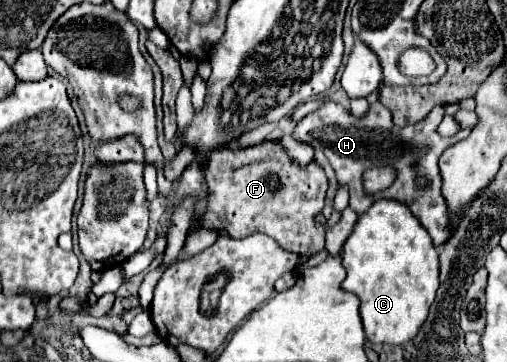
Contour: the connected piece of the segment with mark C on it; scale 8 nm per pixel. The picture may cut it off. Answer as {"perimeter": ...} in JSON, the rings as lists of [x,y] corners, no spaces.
{"perimeter":[[[376,200],[370,206],[370,210],[360,216],[358,224],[354,226],[354,232],[346,240],[342,248],[342,262],[348,272],[346,280],[342,282],[342,288],[346,292],[356,294],[362,302],[360,316],[366,338],[374,344],[390,344],[390,346],[400,346],[412,340],[426,322],[430,306],[436,298],[436,290],[440,286],[438,280],[440,260],[430,240],[430,234],[422,228],[422,224],[418,224],[418,220],[406,208],[406,204],[400,204],[396,200]]]}

